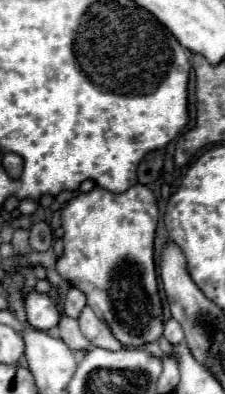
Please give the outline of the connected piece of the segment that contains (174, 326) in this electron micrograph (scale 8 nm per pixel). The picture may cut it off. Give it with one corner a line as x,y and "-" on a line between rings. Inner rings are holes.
169,319
167,323
165,323
165,339
169,341
169,343
173,343
173,345
179,345
179,343
183,343
183,329
181,329
181,325
175,321
175,319

